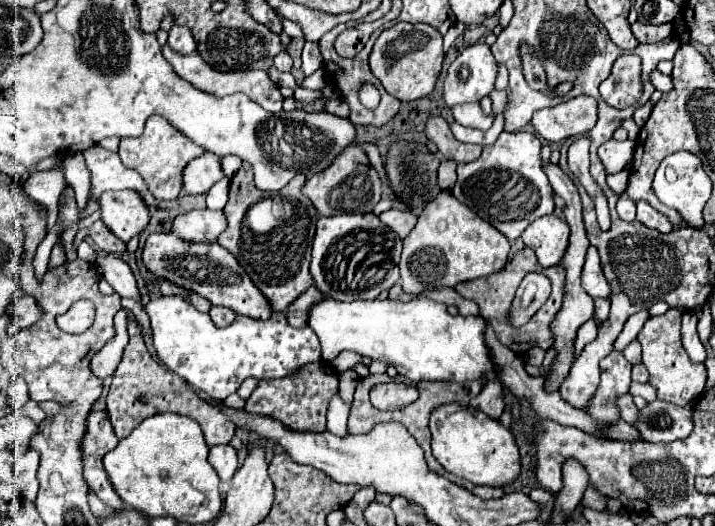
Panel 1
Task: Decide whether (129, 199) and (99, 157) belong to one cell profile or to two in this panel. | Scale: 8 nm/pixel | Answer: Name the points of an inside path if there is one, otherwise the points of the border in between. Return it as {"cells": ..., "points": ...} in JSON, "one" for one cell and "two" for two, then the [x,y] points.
{"cells":"two","points":[[98,203],[102,193],[131,189],[141,194],[145,199],[145,204],[150,206],[150,211]]}

